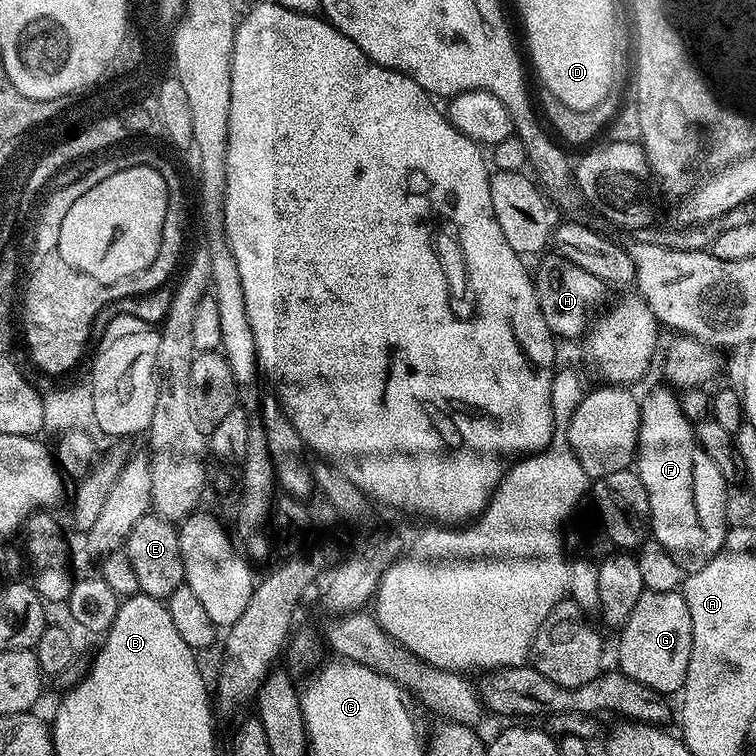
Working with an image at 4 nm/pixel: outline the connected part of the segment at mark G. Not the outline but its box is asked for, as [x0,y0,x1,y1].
[618,591,692,694]

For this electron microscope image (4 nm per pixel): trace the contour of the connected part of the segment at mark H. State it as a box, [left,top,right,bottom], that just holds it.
[535,254,606,340]

